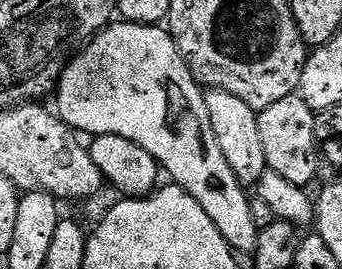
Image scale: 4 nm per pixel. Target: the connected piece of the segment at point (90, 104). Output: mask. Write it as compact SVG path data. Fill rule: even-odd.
M111 23L71 60L58 83L57 96L57 115L68 127L79 134L87 132L90 138L116 134L120 138L128 138L128 142L136 142L136 146L144 146L144 150L156 158L159 169L165 175L167 172L177 187L184 189L189 196L196 198L196 202L200 202L200 206L204 206L204 214L216 222L216 230L224 234L230 248L254 253L260 230L256 222L252 222L251 197L246 196L247 189L236 178L236 174L232 174L232 166L228 166L228 161L224 159L224 150L220 150L220 142L216 142L216 134L212 131L212 118L208 118L203 89L186 65L186 57L176 46L174 37L165 27Z

